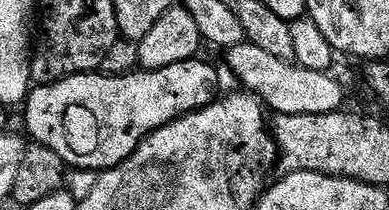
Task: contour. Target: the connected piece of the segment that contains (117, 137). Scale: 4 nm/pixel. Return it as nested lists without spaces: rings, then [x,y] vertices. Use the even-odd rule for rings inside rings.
[[[195,57],[178,64],[168,65],[159,71],[137,69],[128,75],[105,75],[91,73],[73,75],[55,83],[43,83],[35,86],[24,100],[26,107],[26,131],[33,142],[56,152],[67,168],[91,173],[109,171],[118,167],[140,146],[156,129],[168,125],[181,115],[199,111],[219,98],[217,85],[217,66],[205,63],[202,57]]]

